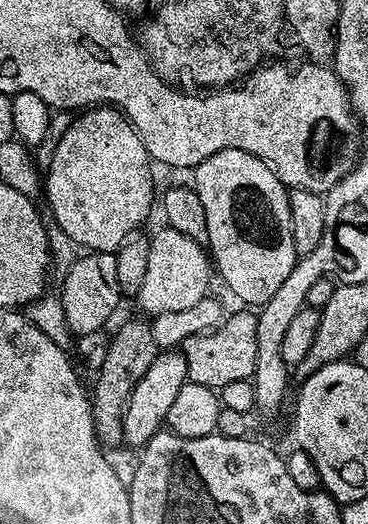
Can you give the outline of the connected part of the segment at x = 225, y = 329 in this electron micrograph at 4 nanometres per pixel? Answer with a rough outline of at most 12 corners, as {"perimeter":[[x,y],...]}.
{"perimeter":[[242,308],[180,352],[187,379],[253,379],[257,313]]}

